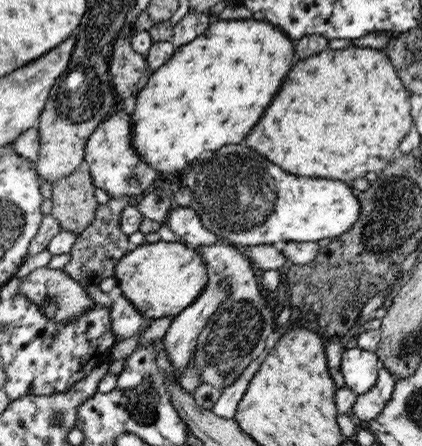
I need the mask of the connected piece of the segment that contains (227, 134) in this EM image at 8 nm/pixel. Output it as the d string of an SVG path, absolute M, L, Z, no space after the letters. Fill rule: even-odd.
M212 19L203 34L177 48L163 66L150 74L129 105L134 125L132 146L139 157L158 172L177 172L191 165L203 152L216 152L226 144L244 142L289 74L295 58L294 43L283 29L269 21Z

